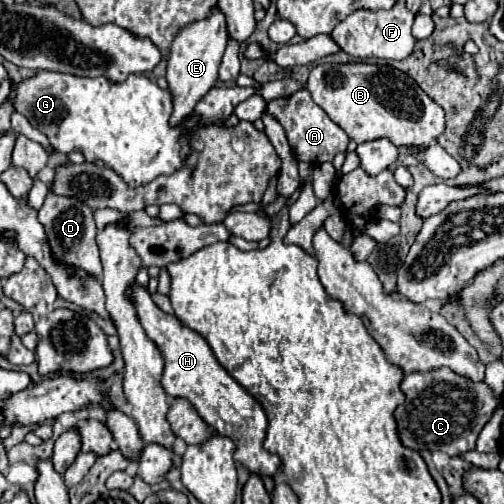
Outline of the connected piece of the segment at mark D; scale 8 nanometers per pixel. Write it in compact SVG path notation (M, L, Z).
M48 191L46 201L44 201L42 209L38 211L38 219L46 229L48 243L58 261L76 265L98 279L102 277L102 263L100 263L98 245L96 245L98 229L94 223L94 211L84 201L80 201L76 197L60 197L60 195L54 195Z

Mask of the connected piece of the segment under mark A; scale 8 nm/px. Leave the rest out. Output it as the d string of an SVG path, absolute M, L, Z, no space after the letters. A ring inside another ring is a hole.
M306 89L290 95L288 99L282 97L282 99L270 101L268 113L272 117L276 117L280 121L280 125L284 127L286 139L292 145L298 161L318 165L324 161L332 161L336 153L344 153L348 147L348 141L350 141L348 135L330 117L326 117L326 113L318 105L314 105L314 101Z

